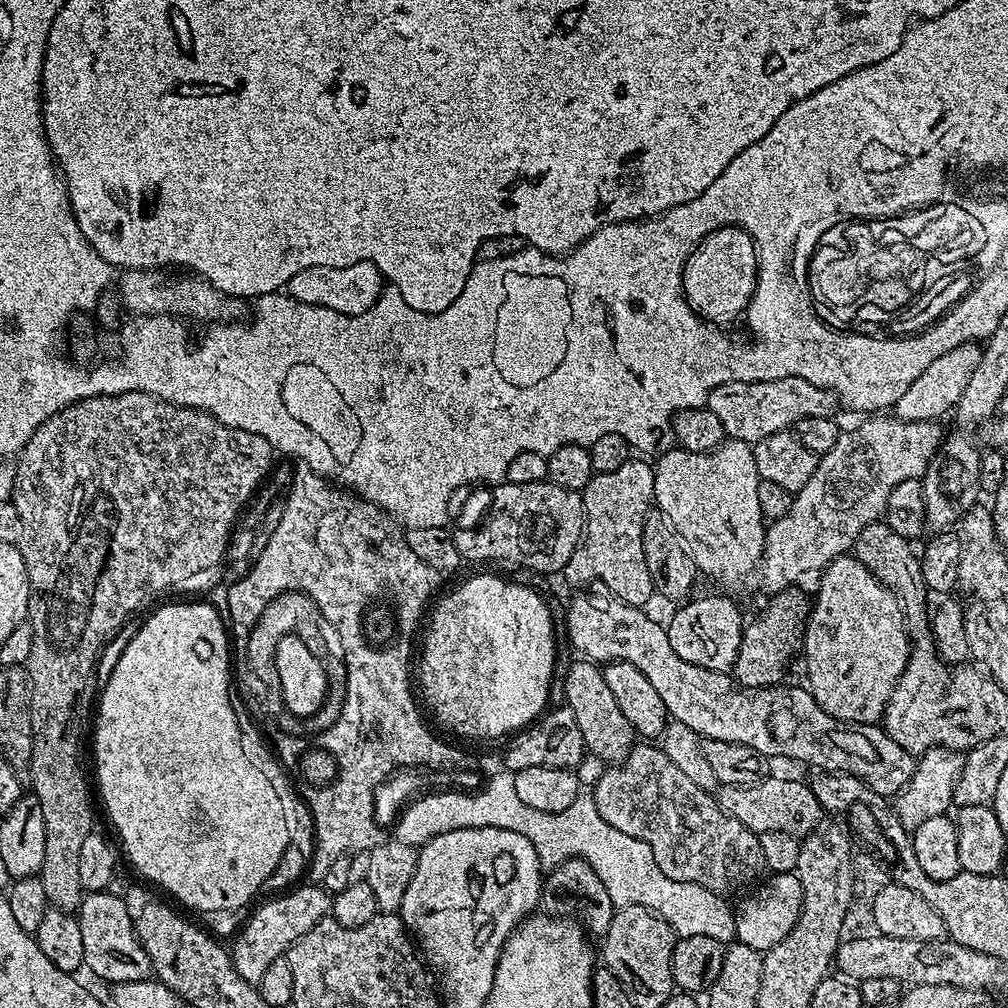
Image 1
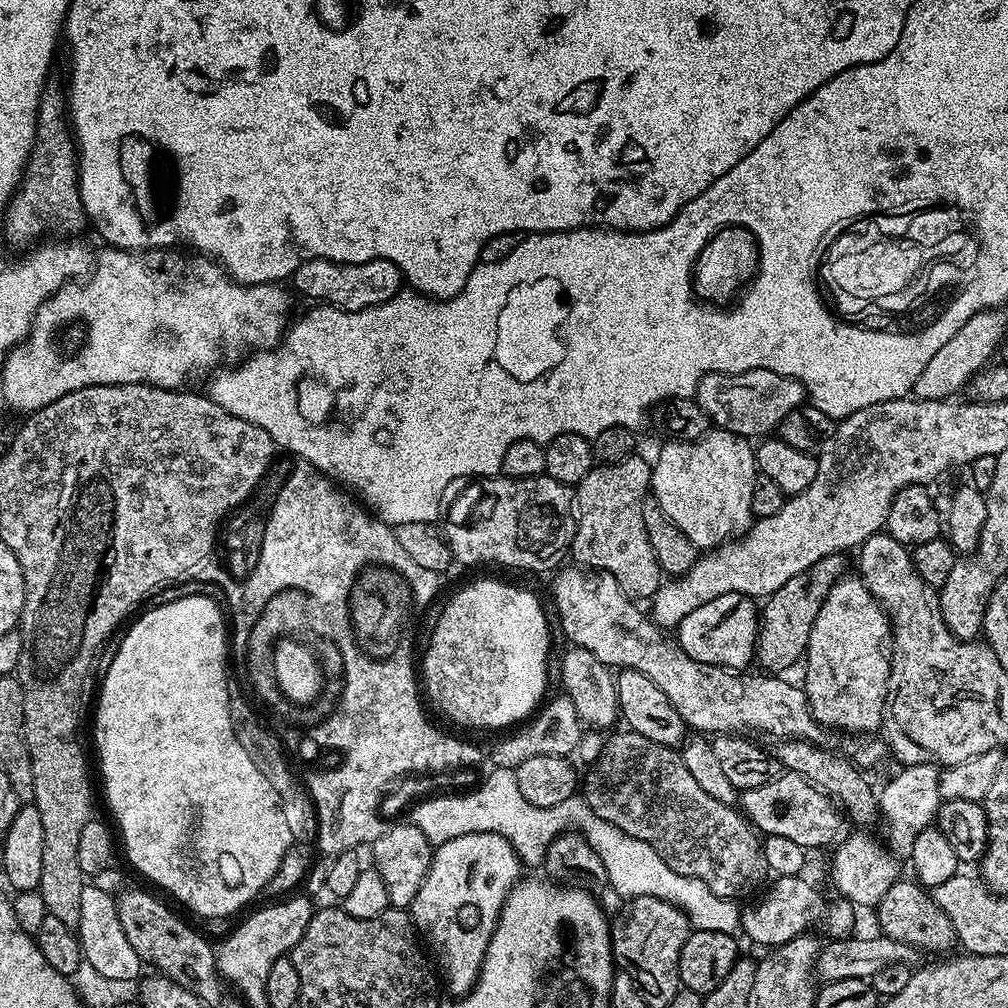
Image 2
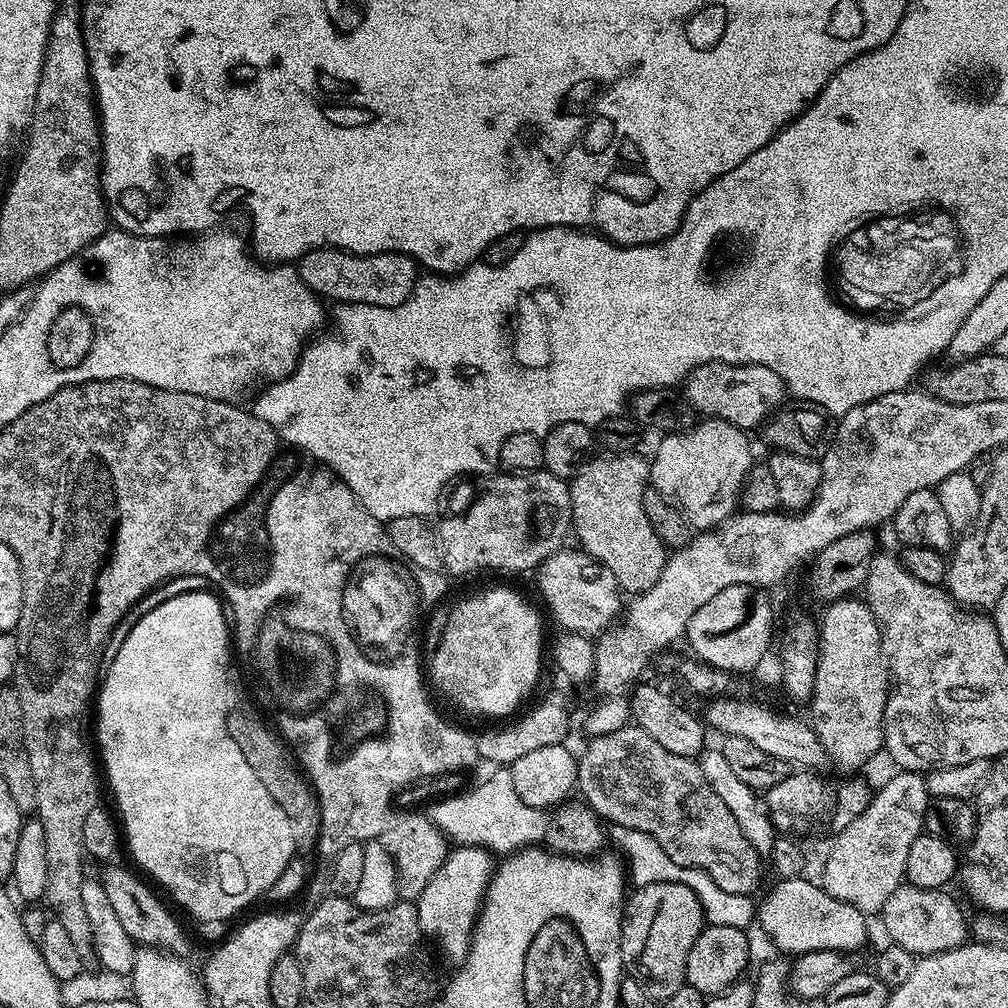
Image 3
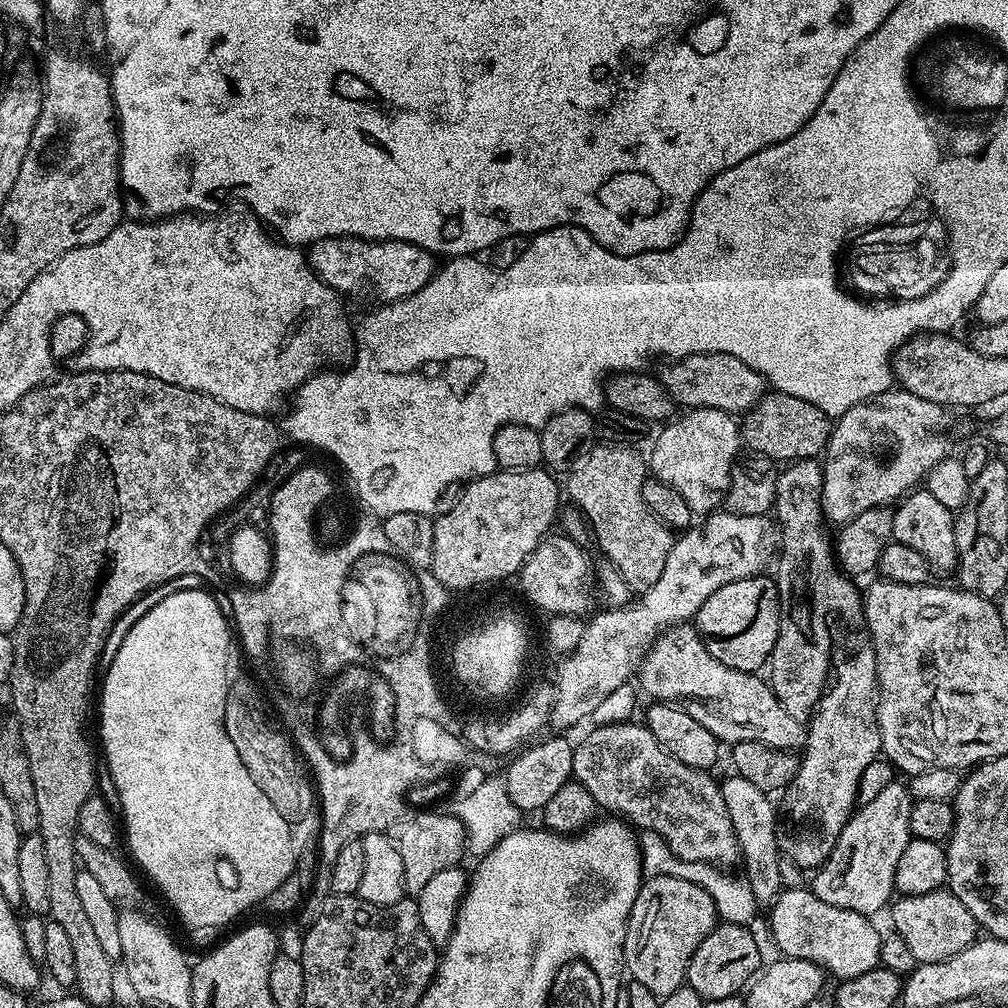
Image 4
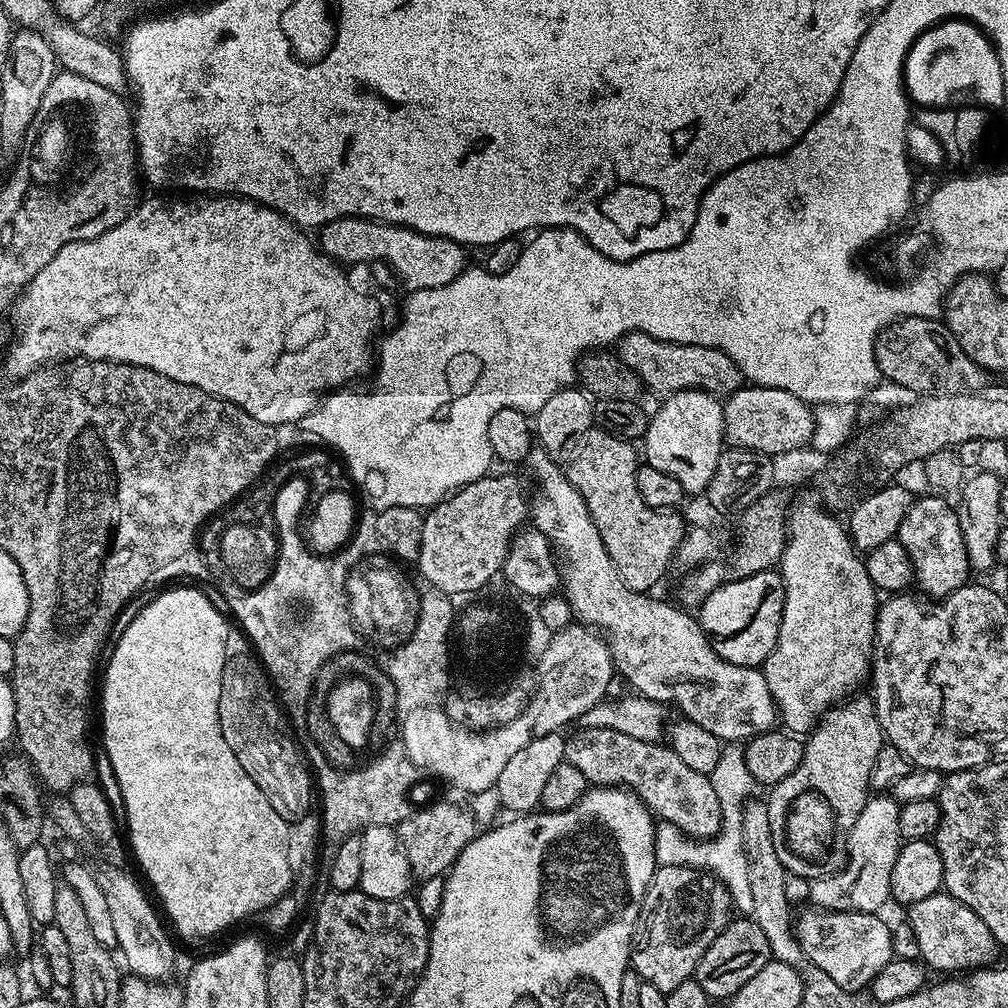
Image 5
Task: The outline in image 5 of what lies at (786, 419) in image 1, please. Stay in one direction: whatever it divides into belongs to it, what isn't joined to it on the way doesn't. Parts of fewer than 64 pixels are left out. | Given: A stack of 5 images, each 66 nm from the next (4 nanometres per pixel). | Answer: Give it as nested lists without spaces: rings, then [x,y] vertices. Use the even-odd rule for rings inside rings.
[[[630,332],[618,344],[618,355],[644,384],[650,393],[664,392],[671,394],[701,388],[712,396],[727,398],[742,387],[742,377],[738,366],[722,350],[710,346],[690,346],[675,344],[654,338],[645,332]],[[620,348],[620,349],[619,349]]]

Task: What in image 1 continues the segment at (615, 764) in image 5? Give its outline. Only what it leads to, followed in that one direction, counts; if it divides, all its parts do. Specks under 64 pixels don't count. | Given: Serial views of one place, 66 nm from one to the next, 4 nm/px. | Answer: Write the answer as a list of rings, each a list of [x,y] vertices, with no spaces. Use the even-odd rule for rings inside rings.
[[[640,742],[633,748],[624,763],[605,772],[593,787],[592,797],[600,818],[627,834],[630,838],[646,842],[654,856],[658,870],[676,882],[694,882],[716,895],[730,896],[765,871],[759,835],[742,822],[726,813],[711,793],[702,790],[666,754],[659,745]]]

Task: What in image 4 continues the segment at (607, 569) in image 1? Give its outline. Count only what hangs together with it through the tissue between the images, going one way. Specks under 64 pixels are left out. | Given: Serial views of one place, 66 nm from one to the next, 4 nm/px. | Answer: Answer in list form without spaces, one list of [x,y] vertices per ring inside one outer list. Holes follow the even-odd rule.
[[[600,442],[595,446],[589,448],[586,454],[582,454],[582,458],[578,458],[578,462],[574,462],[572,469],[567,472],[566,480],[568,480],[568,490],[566,486],[566,496],[573,500],[575,507],[579,509],[582,513],[585,521],[590,525],[590,532],[596,535],[596,540],[600,543],[600,548],[602,551],[608,555],[607,563],[611,567],[619,570],[624,579],[627,580],[629,589],[633,593],[639,594],[646,591],[650,586],[654,586],[658,582],[658,578],[662,578],[662,570],[666,566],[666,558],[670,558],[670,550],[672,549],[672,541],[674,539],[673,529],[668,528],[664,523],[662,523],[658,517],[651,512],[651,510],[646,506],[646,502],[642,502],[642,482],[646,478],[646,460],[636,453],[637,449],[632,446],[617,446],[611,442]]]

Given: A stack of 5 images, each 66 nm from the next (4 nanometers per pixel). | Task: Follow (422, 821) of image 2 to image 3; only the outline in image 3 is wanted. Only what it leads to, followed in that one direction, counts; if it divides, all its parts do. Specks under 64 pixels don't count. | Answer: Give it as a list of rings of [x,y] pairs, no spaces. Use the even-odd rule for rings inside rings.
[[[492,770],[477,788],[458,792],[435,801],[428,817],[447,839],[465,848],[486,848],[493,853],[511,854],[543,841],[549,813],[543,808],[526,806],[514,790],[511,771]],[[613,827],[610,832],[610,840],[617,844],[619,855],[626,861],[626,872],[631,883],[636,888],[645,888],[651,884],[674,883],[688,886],[698,898],[698,902],[704,911],[704,919],[708,924],[718,926],[734,926],[745,930],[753,927],[758,916],[758,908],[751,895],[730,894],[715,884],[714,880],[707,876],[701,868],[683,868],[669,862],[662,862],[662,853],[658,842],[646,833],[638,830]]]

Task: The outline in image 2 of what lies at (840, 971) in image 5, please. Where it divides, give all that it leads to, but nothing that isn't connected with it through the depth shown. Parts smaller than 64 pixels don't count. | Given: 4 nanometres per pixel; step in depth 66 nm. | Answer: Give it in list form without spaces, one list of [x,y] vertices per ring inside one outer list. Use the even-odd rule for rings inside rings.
[[[803,875],[778,876],[771,881],[772,889],[753,906],[745,911],[742,916],[742,932],[748,935],[756,944],[775,946],[790,942],[795,936],[801,936],[812,930],[815,924],[824,920],[824,928],[832,938],[844,938],[853,931],[856,924],[857,909],[850,901],[843,898],[837,899],[837,904],[827,908],[824,900],[804,881]]]

